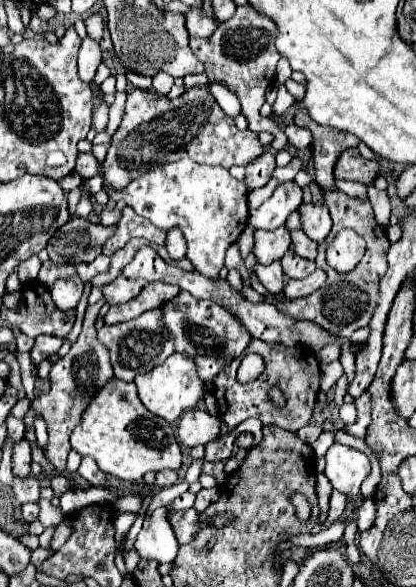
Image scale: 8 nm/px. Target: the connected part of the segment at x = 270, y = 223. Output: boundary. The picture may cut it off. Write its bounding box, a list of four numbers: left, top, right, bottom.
[248,182,302,230]

